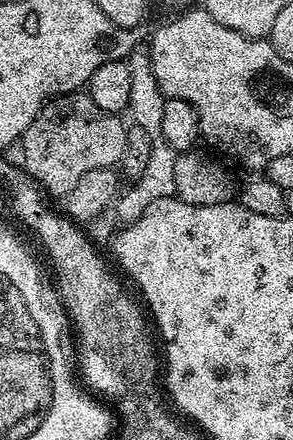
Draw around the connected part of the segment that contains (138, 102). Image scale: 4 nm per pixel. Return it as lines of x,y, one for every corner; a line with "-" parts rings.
138,48
132,51
126,59
130,75
131,91
128,108
128,115
132,116
132,123
143,128
152,142
151,153
147,158
146,167
140,176
132,181
133,185
118,197
115,204
115,211
123,220
122,223
134,222
155,202
155,200
170,198
175,194
173,175
175,173
175,162
178,151
167,145
162,136
163,104
165,96
151,72
151,62
146,49

